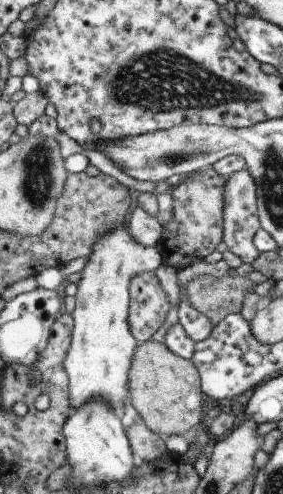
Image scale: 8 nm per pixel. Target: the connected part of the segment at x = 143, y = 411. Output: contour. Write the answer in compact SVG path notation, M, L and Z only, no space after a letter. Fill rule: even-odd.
M138 343L131 369L130 404L152 433L158 436L187 435L203 422L202 392L195 365L178 357L163 343Z

